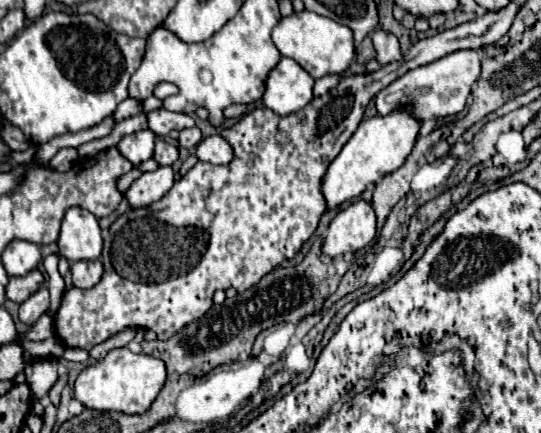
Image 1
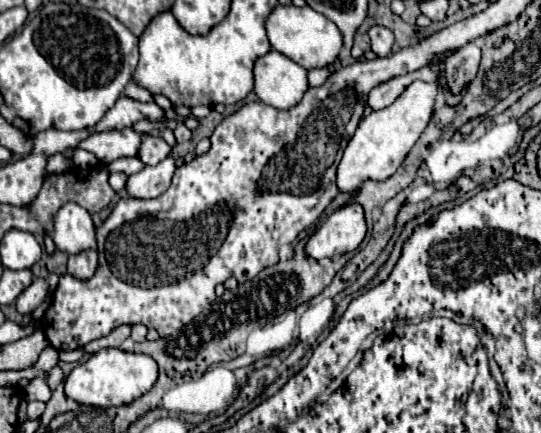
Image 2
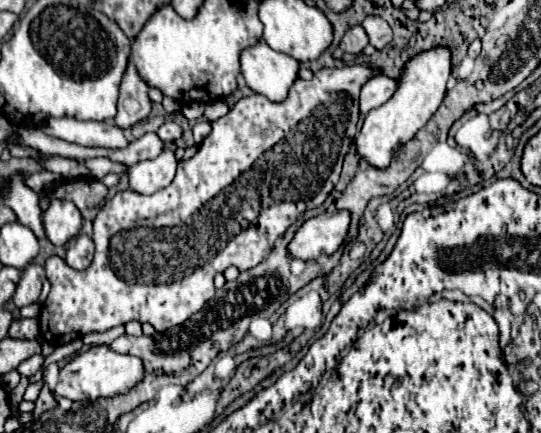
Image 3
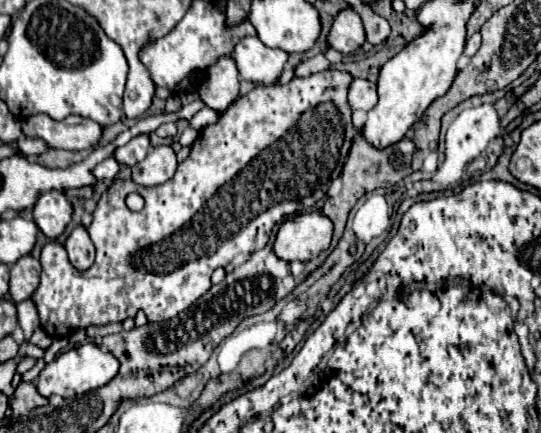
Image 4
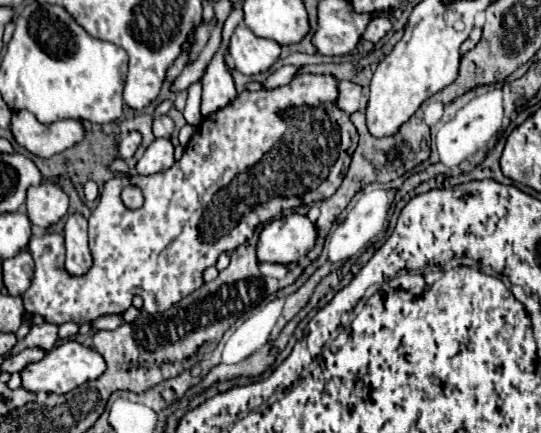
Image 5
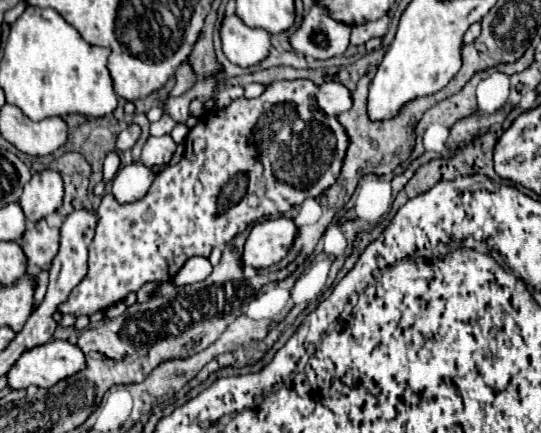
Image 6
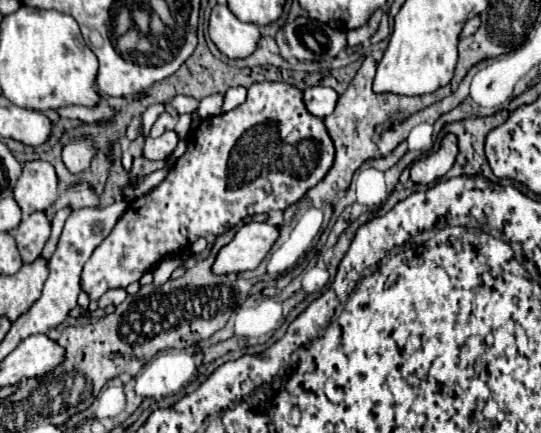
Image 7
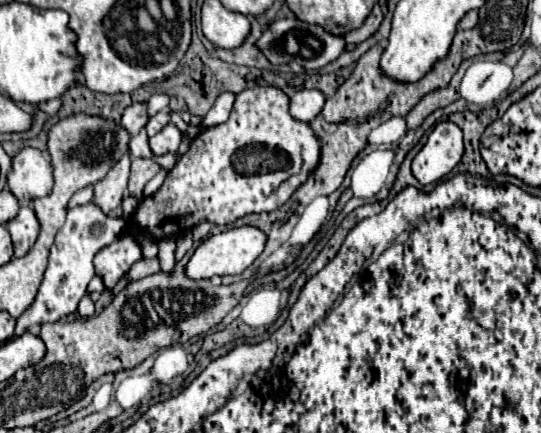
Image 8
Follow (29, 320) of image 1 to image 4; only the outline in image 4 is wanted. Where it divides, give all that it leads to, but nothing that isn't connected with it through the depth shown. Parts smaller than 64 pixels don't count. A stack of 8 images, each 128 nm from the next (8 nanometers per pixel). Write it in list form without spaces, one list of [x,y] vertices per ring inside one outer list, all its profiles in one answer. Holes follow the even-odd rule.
[[[22,256],[10,268],[10,296],[18,304],[28,300],[40,284],[40,262],[34,256]]]

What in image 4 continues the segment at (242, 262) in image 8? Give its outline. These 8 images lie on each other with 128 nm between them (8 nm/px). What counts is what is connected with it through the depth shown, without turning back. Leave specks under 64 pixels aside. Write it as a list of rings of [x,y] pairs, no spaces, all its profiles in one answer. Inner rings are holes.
[[[320,212],[294,214],[276,232],[272,250],[280,260],[306,262],[330,246],[332,222]]]

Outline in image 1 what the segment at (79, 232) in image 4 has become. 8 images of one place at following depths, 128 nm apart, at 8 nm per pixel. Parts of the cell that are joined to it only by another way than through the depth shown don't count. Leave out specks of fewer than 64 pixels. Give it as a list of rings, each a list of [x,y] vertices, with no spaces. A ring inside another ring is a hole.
[[[78,260],[70,264],[74,286],[78,288],[92,288],[98,284],[102,276],[102,262],[100,260]]]

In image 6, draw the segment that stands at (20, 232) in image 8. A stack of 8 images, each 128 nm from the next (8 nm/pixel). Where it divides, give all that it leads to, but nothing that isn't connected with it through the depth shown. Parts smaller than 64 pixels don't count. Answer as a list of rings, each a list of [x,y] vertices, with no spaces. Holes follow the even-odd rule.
[[[38,220],[30,228],[26,228],[24,236],[18,240],[26,258],[28,258],[28,274],[38,276],[40,270],[50,268],[50,262],[57,254],[60,240],[60,229],[52,228],[46,220]]]

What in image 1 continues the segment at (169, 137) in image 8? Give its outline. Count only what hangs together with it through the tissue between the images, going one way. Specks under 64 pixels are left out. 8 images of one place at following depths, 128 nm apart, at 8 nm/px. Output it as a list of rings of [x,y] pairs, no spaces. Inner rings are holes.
[[[160,166],[154,172],[144,172],[126,192],[126,200],[132,208],[148,206],[160,200],[174,184],[174,170],[172,166]]]

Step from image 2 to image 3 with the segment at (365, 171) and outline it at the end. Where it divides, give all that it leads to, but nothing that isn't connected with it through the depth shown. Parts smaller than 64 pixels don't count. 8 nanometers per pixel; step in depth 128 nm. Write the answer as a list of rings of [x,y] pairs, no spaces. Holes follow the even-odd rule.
[[[430,48],[412,56],[404,64],[402,74],[396,80],[398,86],[394,96],[380,108],[370,110],[368,116],[364,118],[364,126],[360,130],[360,136],[356,138],[360,158],[376,168],[386,168],[394,152],[402,144],[406,144],[440,108],[446,96],[446,82],[450,78],[450,72],[452,72],[452,48]]]

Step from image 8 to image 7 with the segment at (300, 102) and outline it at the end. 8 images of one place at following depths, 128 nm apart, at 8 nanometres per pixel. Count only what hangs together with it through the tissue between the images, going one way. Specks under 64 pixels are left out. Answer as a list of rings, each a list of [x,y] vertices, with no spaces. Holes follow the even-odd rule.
[[[314,86],[314,88],[304,90],[304,106],[316,118],[328,116],[334,110],[336,100],[338,100],[338,94],[326,86]]]

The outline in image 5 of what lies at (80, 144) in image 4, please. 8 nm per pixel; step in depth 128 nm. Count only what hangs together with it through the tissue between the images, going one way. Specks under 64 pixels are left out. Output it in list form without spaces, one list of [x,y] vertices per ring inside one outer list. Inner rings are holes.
[[[20,110],[12,114],[10,130],[14,140],[22,148],[26,148],[28,152],[40,158],[50,158],[74,146],[84,136],[84,128],[80,120],[56,120],[44,126],[28,110]]]

